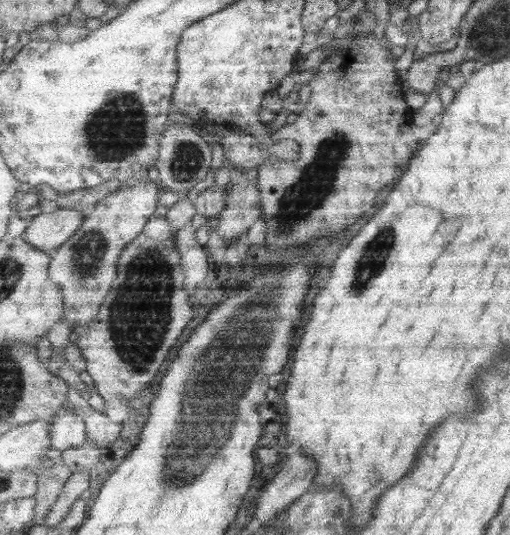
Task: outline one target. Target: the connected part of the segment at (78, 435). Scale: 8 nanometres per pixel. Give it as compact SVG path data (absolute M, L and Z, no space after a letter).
M65 407L52 422L52 448L63 452L89 443L85 414L78 414L70 407Z

